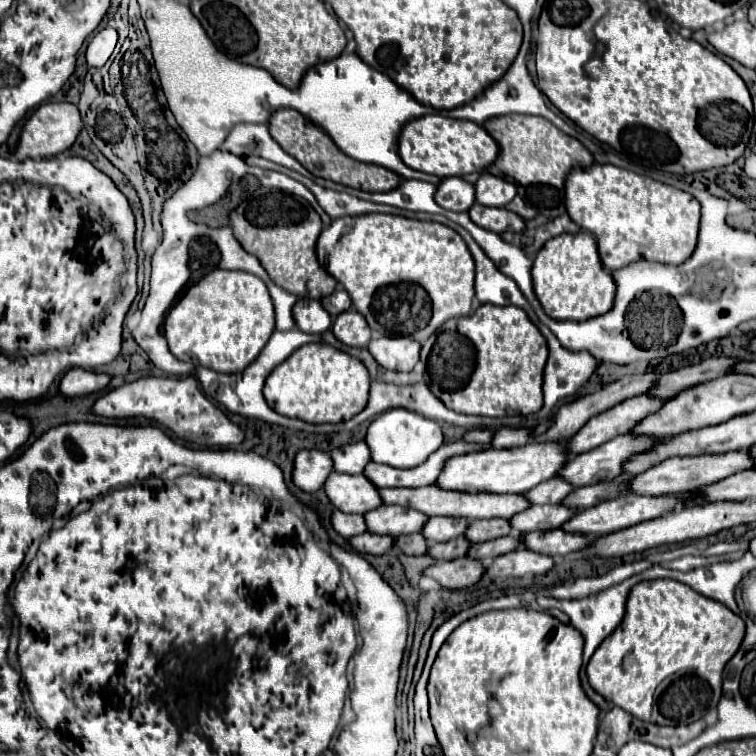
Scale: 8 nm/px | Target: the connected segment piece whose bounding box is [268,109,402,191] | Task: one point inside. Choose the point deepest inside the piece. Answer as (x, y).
(307, 143)

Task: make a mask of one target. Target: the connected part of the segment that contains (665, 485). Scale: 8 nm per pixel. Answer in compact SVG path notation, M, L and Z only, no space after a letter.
M730 451L722 455L698 455L698 457L670 457L668 461L662 461L660 465L636 475L632 479L632 485L628 485L628 491L644 493L646 497L656 497L660 493L684 493L698 489L702 485L712 485L744 469L752 469L752 459L748 459L746 451Z

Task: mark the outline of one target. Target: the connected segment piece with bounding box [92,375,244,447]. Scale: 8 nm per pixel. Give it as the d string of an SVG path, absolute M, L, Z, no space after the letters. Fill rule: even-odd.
M194 376L144 377L134 383L124 383L114 391L102 395L94 405L92 413L106 419L150 419L159 426L170 429L178 439L196 443L200 447L234 447L244 441L244 433L234 425L212 401L198 389ZM170 379L170 381L166 381Z

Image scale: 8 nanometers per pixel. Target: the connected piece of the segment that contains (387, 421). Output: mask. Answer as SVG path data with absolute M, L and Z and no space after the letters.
M392 409L370 423L364 441L368 443L374 463L384 463L396 469L412 469L422 465L436 449L440 449L444 437L436 421L420 417L418 413L412 413L408 409Z

